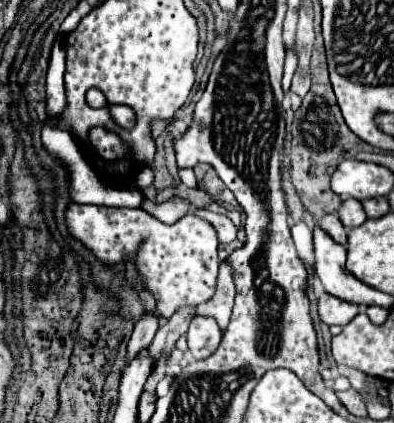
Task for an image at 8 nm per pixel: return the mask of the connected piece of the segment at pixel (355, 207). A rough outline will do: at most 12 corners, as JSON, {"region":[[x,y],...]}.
{"region":[[346,198],[338,216],[346,228],[360,226],[368,216],[360,200]]}

